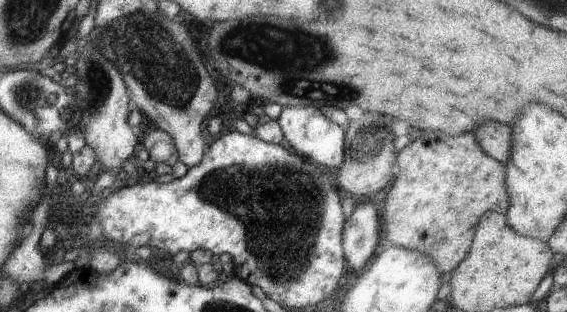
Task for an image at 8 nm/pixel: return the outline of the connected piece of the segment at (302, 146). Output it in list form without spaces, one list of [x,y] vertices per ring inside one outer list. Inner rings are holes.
[[[284,107],[276,120],[283,131],[283,139],[286,145],[292,147],[297,154],[304,155],[314,163],[321,166],[338,169],[346,157],[344,151],[344,135],[346,130],[332,123],[326,116],[314,107]]]

